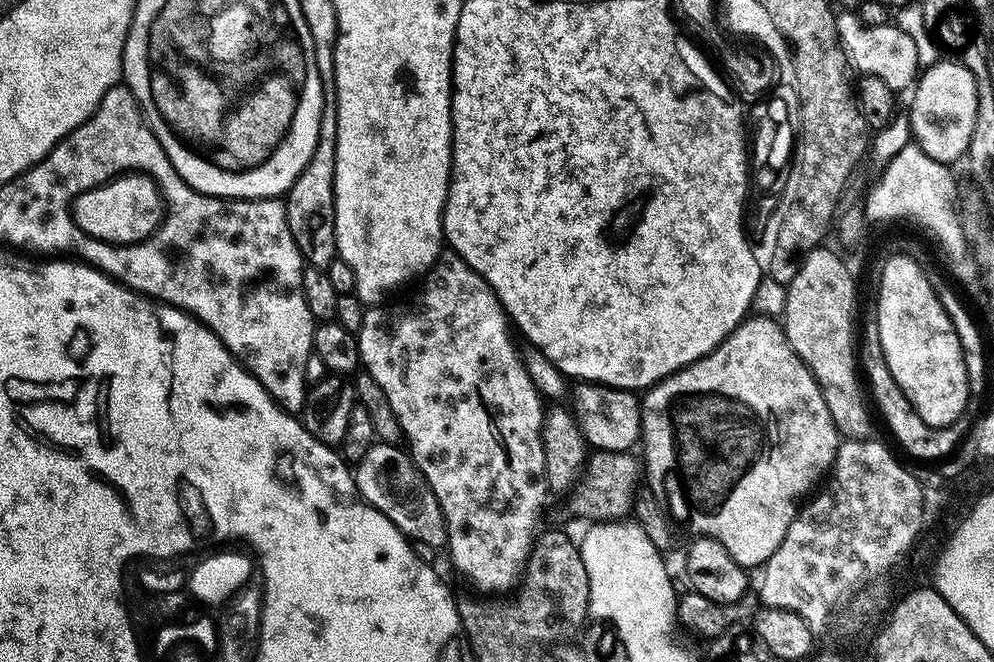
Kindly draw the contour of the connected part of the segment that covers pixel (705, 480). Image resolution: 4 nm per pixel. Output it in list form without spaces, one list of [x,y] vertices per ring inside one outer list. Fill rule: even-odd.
[[[754,316],[739,324],[731,336],[725,338],[723,344],[719,344],[713,352],[652,385],[643,393],[640,405],[642,449],[644,448],[642,464],[646,469],[647,487],[648,484],[652,487],[651,495],[656,498],[663,497],[667,515],[677,525],[689,524],[696,534],[722,542],[730,558],[734,558],[734,562],[738,562],[746,570],[759,569],[767,560],[771,560],[772,552],[782,546],[782,538],[786,538],[786,530],[790,530],[790,522],[797,514],[798,505],[813,491],[811,488],[819,482],[820,472],[827,473],[835,464],[836,451],[842,443],[841,434],[834,426],[834,418],[830,418],[830,410],[826,410],[826,398],[822,398],[818,382],[790,346],[783,327],[777,321],[775,324],[764,316]]]

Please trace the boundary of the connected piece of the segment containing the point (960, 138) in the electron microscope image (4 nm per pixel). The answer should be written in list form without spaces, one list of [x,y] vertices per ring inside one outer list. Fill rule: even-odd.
[[[940,58],[925,67],[914,84],[912,109],[906,112],[912,123],[912,140],[937,162],[954,165],[960,155],[969,151],[978,114],[978,86],[976,76],[956,58]]]

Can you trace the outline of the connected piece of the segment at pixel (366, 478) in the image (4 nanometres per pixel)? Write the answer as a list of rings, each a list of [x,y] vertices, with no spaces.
[[[379,442],[373,444],[355,465],[354,475],[360,497],[386,514],[386,518],[390,518],[390,522],[394,522],[409,540],[426,542],[426,546],[434,546],[437,550],[447,545],[448,531],[438,498],[434,498],[434,490],[430,490],[425,476],[417,470],[416,463],[403,447]]]

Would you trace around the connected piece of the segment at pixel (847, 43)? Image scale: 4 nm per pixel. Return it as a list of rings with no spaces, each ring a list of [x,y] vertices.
[[[855,11],[840,12],[836,17],[836,36],[840,40],[840,49],[849,65],[857,68],[857,73],[874,78],[882,78],[886,86],[894,90],[911,89],[918,76],[918,55],[914,42],[908,34],[904,34],[895,23],[882,26],[870,26],[860,21]]]

